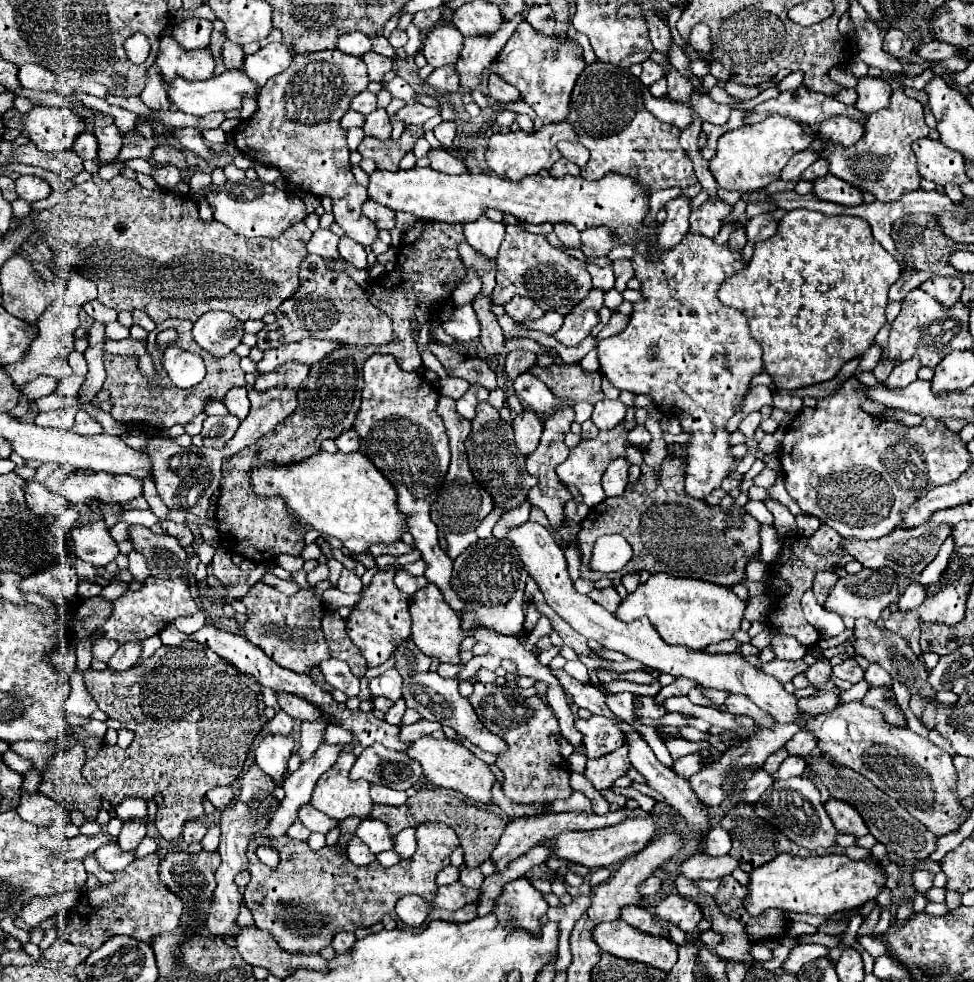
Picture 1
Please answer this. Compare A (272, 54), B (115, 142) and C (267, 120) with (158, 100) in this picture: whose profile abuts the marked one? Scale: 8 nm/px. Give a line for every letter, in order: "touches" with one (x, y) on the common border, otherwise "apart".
A: apart
B: apart
C: apart

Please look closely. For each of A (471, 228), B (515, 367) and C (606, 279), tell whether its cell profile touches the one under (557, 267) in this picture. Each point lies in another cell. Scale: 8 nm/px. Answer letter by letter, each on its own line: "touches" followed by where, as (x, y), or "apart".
A: touches (502, 242)
B: apart
C: touches (590, 275)

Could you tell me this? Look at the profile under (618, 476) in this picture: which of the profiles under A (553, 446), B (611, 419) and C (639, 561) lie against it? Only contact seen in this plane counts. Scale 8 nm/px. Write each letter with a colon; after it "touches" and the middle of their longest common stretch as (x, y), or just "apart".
A: apart
B: apart
C: touches (620, 494)

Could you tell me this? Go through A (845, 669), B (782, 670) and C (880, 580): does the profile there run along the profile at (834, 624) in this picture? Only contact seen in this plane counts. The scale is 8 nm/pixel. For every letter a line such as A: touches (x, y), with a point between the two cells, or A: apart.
A: apart
B: apart
C: touches (832, 611)

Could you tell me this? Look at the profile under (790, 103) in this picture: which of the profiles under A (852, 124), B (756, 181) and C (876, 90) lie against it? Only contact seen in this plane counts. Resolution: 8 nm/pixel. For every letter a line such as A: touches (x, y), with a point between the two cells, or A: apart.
A: touches (839, 115)
B: touches (775, 114)
C: touches (860, 110)

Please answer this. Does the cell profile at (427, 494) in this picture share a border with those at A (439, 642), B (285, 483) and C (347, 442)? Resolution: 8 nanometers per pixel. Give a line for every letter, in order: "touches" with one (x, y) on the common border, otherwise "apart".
A: touches (444, 598)
B: touches (390, 483)
C: touches (358, 437)

